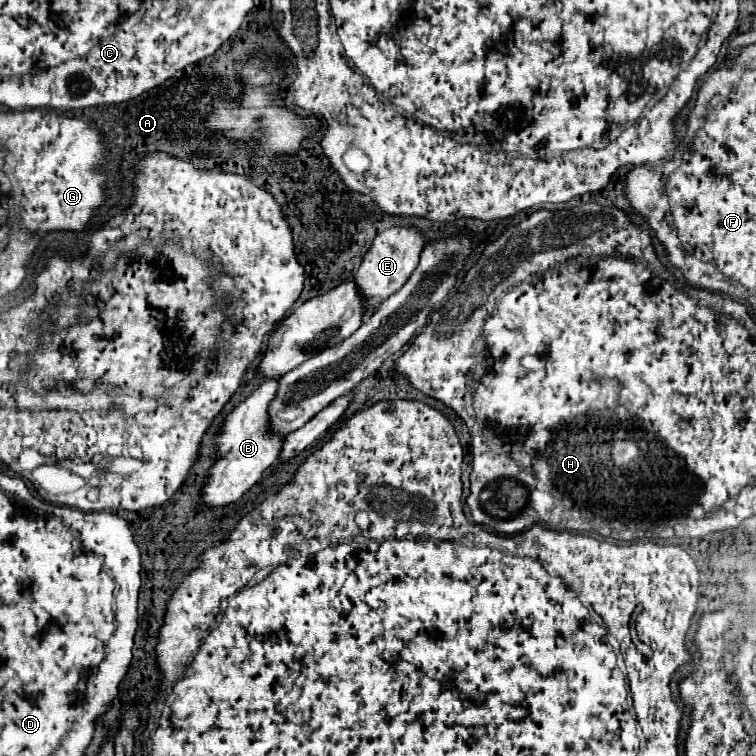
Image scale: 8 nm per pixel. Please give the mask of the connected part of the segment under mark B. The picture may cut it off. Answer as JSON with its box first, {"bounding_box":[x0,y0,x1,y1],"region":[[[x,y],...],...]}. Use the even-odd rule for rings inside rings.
{"bounding_box":[202,377,286,507],"region":[[[280,377],[266,379],[246,401],[242,401],[228,415],[228,419],[222,427],[222,433],[216,439],[218,461],[210,469],[210,477],[206,481],[206,487],[202,489],[202,501],[206,505],[220,507],[220,505],[238,501],[256,481],[260,481],[262,473],[276,463],[286,437],[272,431],[268,407],[278,393],[278,385],[280,385]]]}

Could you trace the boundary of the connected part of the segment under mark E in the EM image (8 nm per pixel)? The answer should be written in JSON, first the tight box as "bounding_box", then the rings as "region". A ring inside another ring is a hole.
{"bounding_box":[354,225,426,311],"region":[[[414,225],[390,227],[376,235],[376,239],[372,241],[372,247],[368,249],[368,253],[362,259],[360,269],[354,275],[354,281],[358,283],[358,289],[362,291],[366,299],[368,311],[374,311],[386,297],[390,297],[390,293],[398,291],[400,285],[406,283],[406,279],[418,265],[418,255],[424,249],[424,243],[426,243],[424,231]]]}

